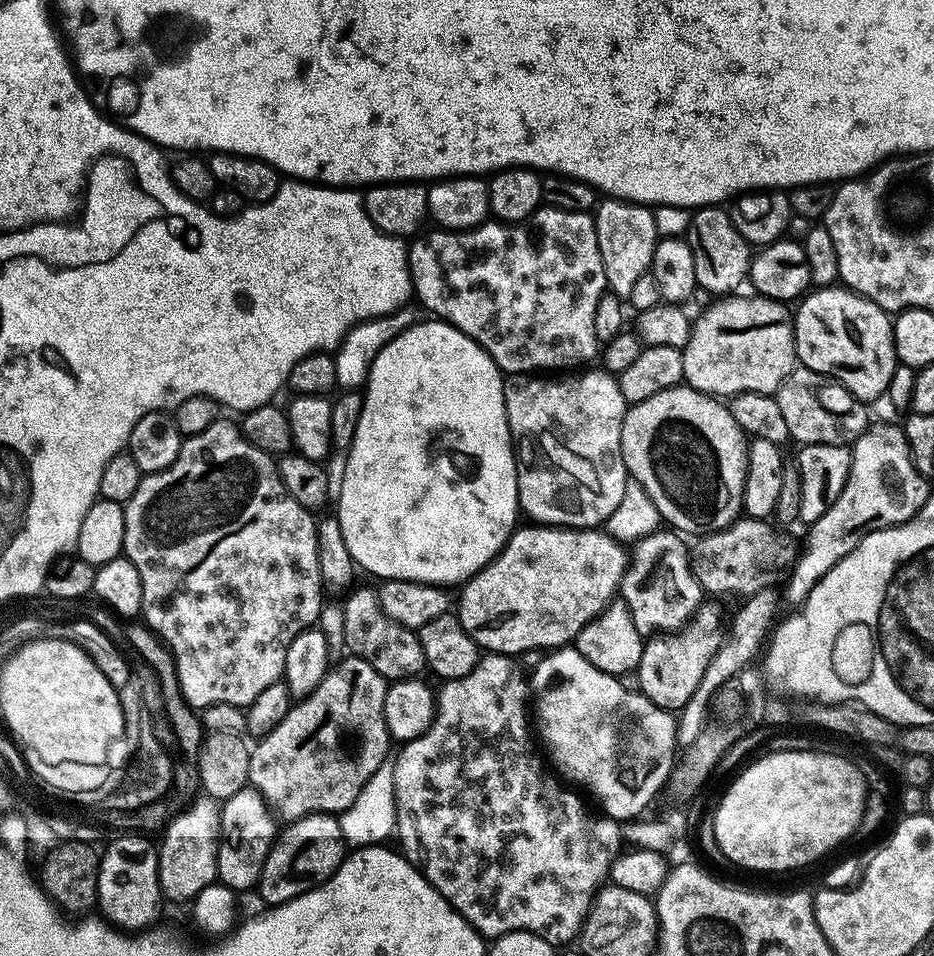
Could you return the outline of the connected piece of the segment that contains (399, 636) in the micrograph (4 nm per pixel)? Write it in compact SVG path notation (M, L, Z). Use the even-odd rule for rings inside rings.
M353 587L347 593L349 596L343 597L342 600L347 651L370 662L370 666L374 666L374 670L378 670L378 674L382 674L389 682L419 677L426 668L419 635L413 629L402 626L388 616L380 604L380 593L375 587L355 588Z

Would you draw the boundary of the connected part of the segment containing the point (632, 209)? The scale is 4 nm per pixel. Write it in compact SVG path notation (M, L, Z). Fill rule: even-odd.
M615 197L603 199L595 209L595 234L598 235L599 253L602 255L603 270L606 271L607 289L621 300L628 298L638 279L651 269L658 239L654 213L649 205Z

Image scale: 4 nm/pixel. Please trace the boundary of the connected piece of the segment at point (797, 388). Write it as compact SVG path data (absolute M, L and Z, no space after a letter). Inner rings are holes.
M803 366L793 368L792 373L784 379L782 386L774 395L778 407L782 409L788 435L793 441L797 440L797 445L829 444L830 446L838 446L843 444L851 446L870 427L870 419L868 420L869 405L865 401L860 400L854 394L850 394L850 390L843 388L837 380L832 380L829 376L823 376L809 368Z

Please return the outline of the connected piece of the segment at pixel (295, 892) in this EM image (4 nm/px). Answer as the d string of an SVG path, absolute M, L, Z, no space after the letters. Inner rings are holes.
M319 812L303 816L285 828L288 829L275 837L261 868L258 891L268 906L290 902L326 882L336 873L346 855L346 841L335 815Z

